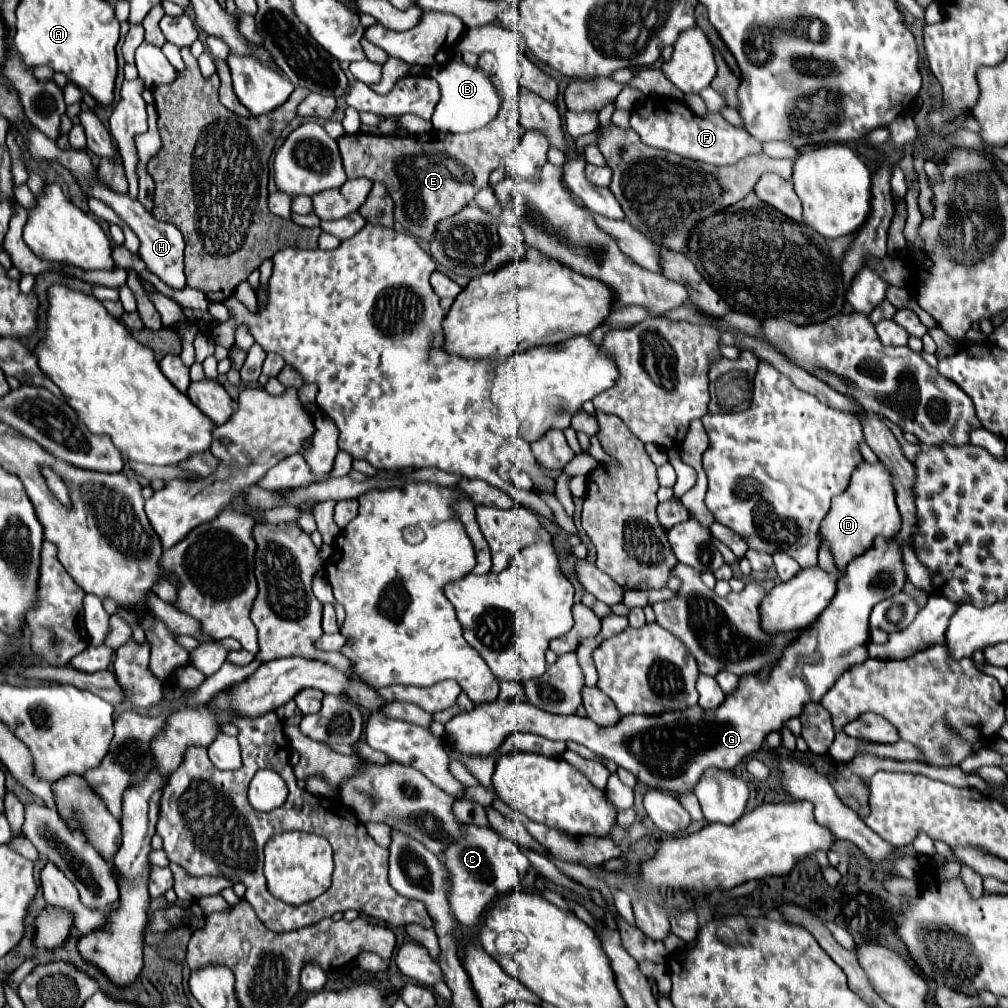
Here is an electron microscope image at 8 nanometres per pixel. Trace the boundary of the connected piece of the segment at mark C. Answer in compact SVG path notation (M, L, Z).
M465 825L463 839L451 843L441 859L451 871L451 909L455 913L455 919L467 929L473 929L481 923L483 913L487 911L489 903L495 901L495 897L517 889L527 869L531 867L527 855L517 843L501 837L493 829L483 829L475 825Z

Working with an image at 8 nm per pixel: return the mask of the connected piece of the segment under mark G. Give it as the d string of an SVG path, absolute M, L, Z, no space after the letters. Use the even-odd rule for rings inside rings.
M877 539L875 545L873 545L867 553L863 553L861 557L857 557L855 561L851 561L851 563L847 565L847 569L841 573L841 577L839 577L839 581L837 581L837 593L835 593L835 597L831 599L831 603L827 605L827 609L819 615L819 619L813 621L813 623L809 623L805 629L801 629L799 635L797 635L793 641L789 641L789 645L783 649L783 653L781 653L781 657L779 657L777 661L773 661L771 665L763 667L763 669L761 669L759 673L755 673L755 675L743 675L743 677L739 679L739 689L735 689L735 693L729 693L729 695L725 697L725 701L723 701L717 709L705 711L705 709L701 709L699 705L693 705L691 709L683 709L683 711L675 711L675 713L659 713L659 715L655 715L655 717L631 715L631 717L623 717L623 719L621 719L617 725L613 725L613 727L599 727L599 725L595 725L591 719L581 719L579 715L553 715L553 713L547 713L547 711L543 711L543 709L539 709L539 707L535 707L535 705L531 705L531 703L523 703L523 701L493 701L493 703L481 703L481 705L479 705L477 709L473 709L471 713L459 713L459 715L455 715L455 717L445 725L445 739L447 739L447 743L453 747L453 751L457 751L457 753L461 753L461 755L473 755L473 757L489 757L489 755L497 753L497 751L499 751L499 743L503 743L503 741L507 739L507 735L511 735L511 733L515 733L515 731L535 733L535 735L547 737L547 739L551 739L551 741L575 741L575 743L579 743L579 745L585 745L585 747L591 749L593 753L597 753L597 755L601 755L601 757L605 757L605 759L617 763L619 767L631 771L641 783L651 785L653 789L661 789L661 791L667 791L667 793L687 793L687 791L693 791L693 787L697 785L697 781L701 779L701 775L703 775L707 769L713 769L713 767L715 767L715 769L719 769L719 771L731 771L731 769L733 769L737 763L741 763L747 755L759 751L761 745L763 745L763 741L765 741L765 737L767 737L771 731L779 731L785 721L789 721L791 717L801 715L803 705L807 705L809 701L813 701L813 703L821 701L821 697L823 697L823 695L827 693L827 689L837 681L837 677L843 673L843 669L849 669L851 665L863 663L863 661L867 659L869 613L871 613L871 609L873 609L879 601L883 601L883 599L887 599L887 597L899 593L899 591L903 589L905 579L907 579L907 575L905 575L905 569L903 569L903 559L901 559L901 551L899 551L899 543L897 543L895 539L893 539L893 541Z

